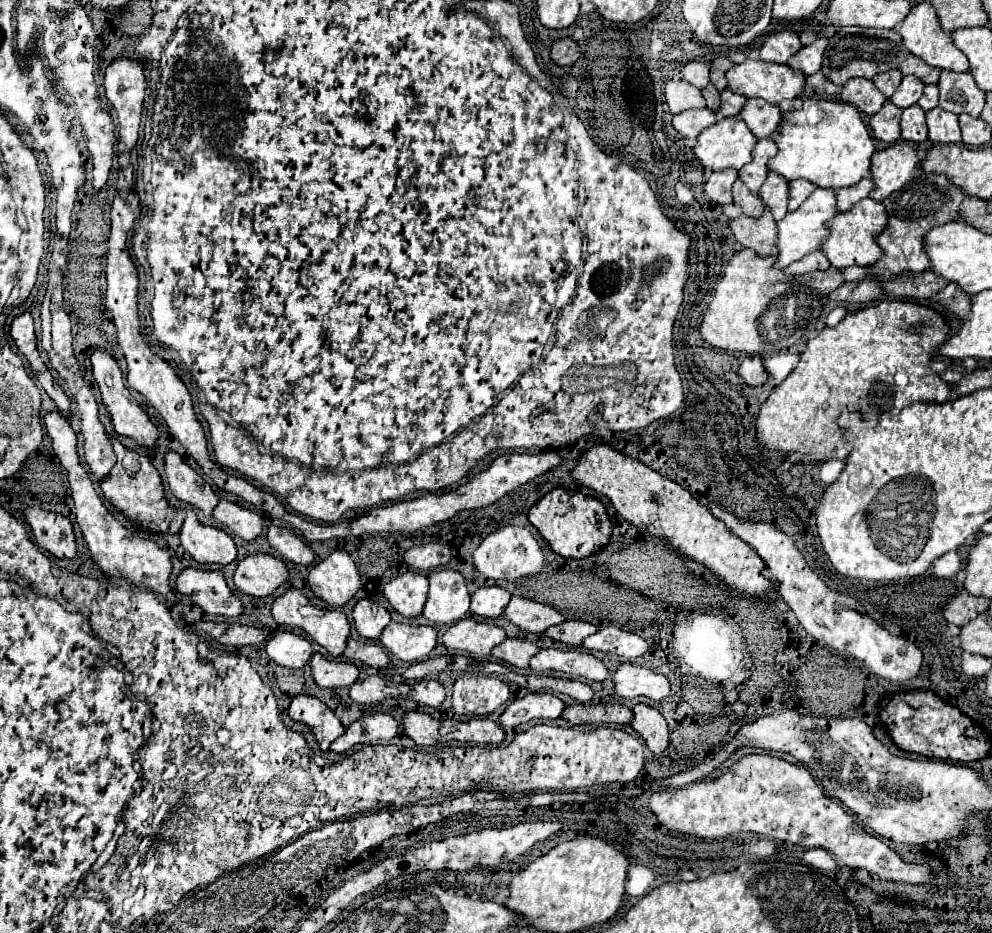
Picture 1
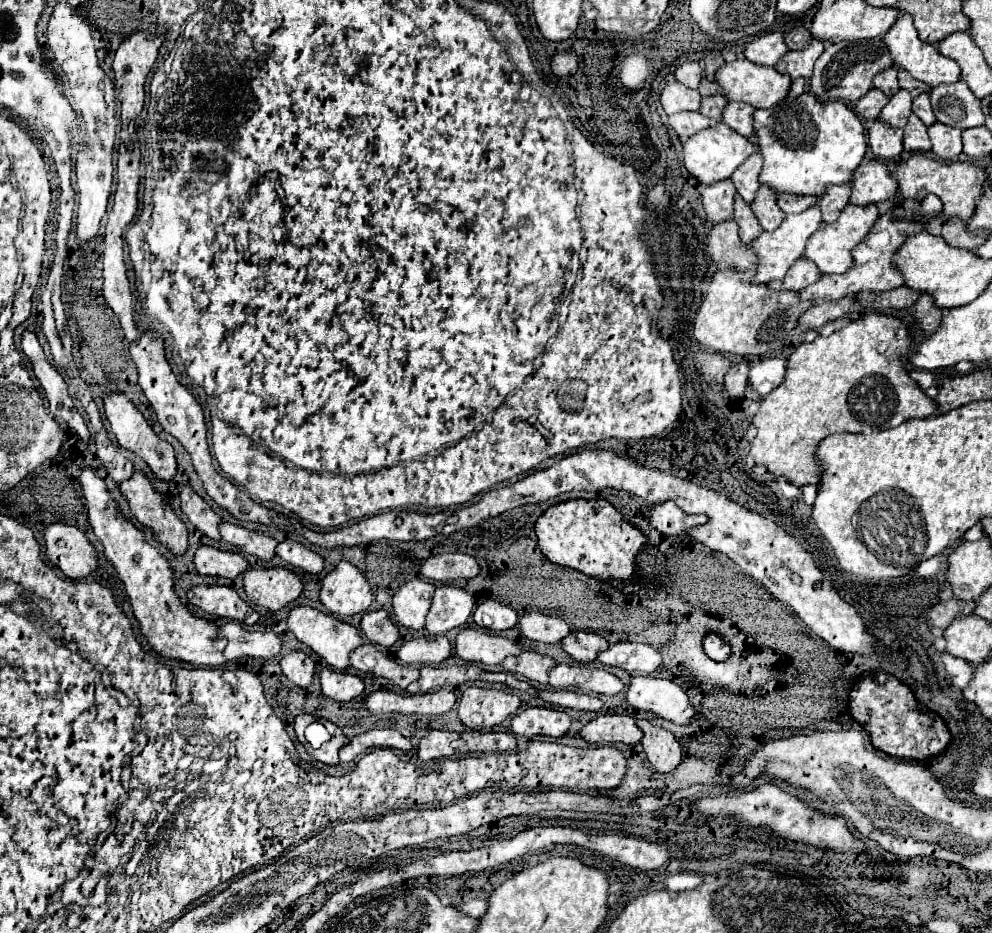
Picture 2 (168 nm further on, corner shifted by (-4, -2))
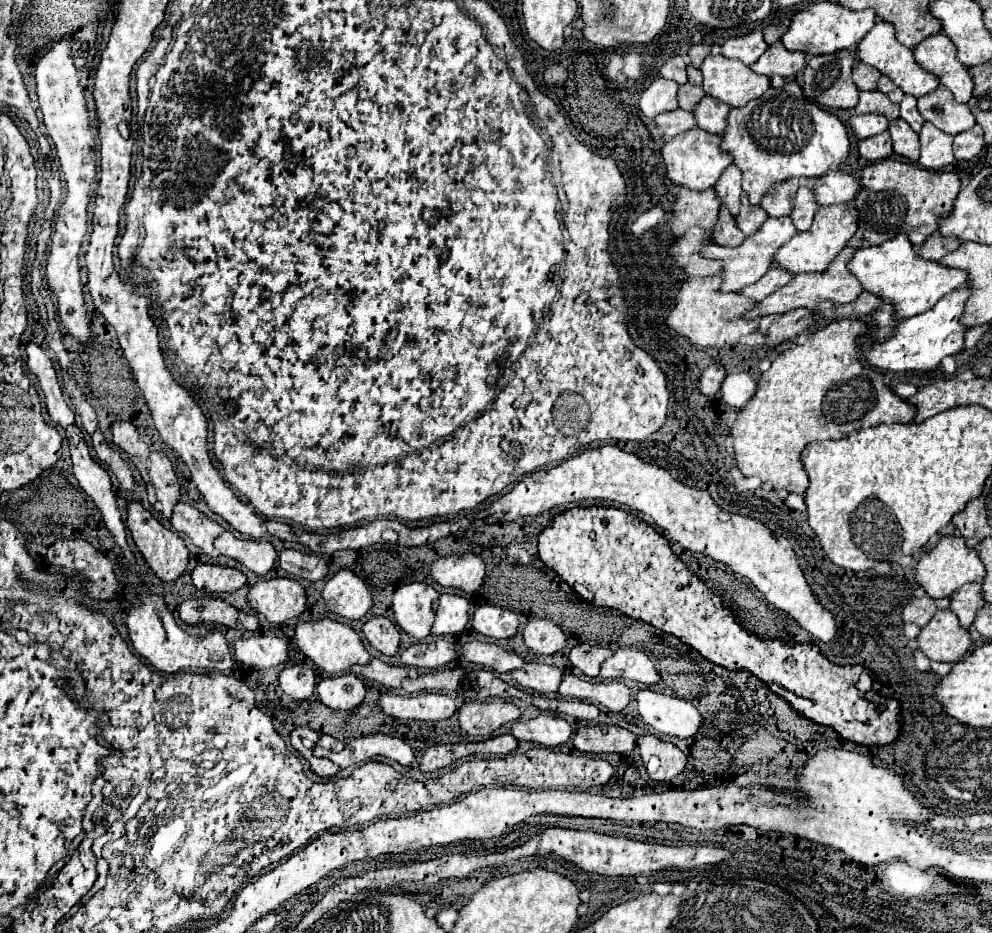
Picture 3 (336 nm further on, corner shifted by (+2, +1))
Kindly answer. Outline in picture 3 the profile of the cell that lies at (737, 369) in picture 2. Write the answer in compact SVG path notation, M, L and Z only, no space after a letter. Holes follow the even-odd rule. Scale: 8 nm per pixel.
M710 365L708 369L704 369L700 377L700 391L708 397L716 397L720 393L724 379L726 379L726 369L722 365Z

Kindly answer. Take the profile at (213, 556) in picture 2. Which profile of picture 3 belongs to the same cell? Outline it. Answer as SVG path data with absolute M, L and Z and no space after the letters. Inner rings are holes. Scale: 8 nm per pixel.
M200 563L192 571L192 581L196 589L204 589L208 593L224 593L224 591L240 589L246 583L246 575L234 567Z

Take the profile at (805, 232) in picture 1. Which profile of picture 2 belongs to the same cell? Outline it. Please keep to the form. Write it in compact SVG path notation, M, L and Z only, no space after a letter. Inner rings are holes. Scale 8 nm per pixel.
M812 206L810 210L800 212L800 214L786 214L786 218L782 220L782 224L780 224L776 230L772 230L772 232L762 232L754 242L748 244L748 246L754 250L754 254L758 256L756 274L754 274L752 282L756 282L756 284L768 284L770 280L780 280L780 278L784 278L784 274L788 272L788 268L790 268L798 258L802 258L806 240L808 240L820 226L824 226L824 224L822 224L822 216L820 216L820 208L818 208L818 206Z

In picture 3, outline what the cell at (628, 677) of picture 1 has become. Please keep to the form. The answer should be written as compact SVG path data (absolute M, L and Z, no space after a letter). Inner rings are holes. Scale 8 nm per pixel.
M640 689L634 695L634 705L644 723L672 737L692 737L702 723L698 709L690 701L656 693L652 689Z

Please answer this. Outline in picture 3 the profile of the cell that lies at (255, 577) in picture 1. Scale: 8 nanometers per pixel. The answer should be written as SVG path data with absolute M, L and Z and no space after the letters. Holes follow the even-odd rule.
M272 577L254 583L248 591L248 605L264 615L272 625L298 617L306 605L304 587L296 579Z

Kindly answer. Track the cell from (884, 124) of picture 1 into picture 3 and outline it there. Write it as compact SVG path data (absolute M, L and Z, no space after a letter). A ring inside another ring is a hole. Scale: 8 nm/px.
M884 131L884 133L878 133L878 135L872 135L872 137L862 139L858 143L858 151L868 161L880 161L880 159L890 157L892 155L892 139L890 139L890 133Z

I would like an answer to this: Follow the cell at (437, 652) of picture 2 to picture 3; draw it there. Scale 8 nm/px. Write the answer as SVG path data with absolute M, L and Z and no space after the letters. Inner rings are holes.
M426 639L402 651L400 661L408 667L444 667L456 657L454 645L446 639Z

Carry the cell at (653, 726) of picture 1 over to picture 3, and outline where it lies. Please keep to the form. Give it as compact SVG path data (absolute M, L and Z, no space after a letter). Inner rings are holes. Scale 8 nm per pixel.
M638 735L636 743L648 775L654 781L672 781L686 767L686 755L670 741L662 741L656 735Z

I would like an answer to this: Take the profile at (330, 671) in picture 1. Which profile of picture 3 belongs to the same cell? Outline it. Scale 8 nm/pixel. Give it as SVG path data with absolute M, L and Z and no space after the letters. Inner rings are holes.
M352 673L326 677L318 683L316 691L320 695L320 701L330 709L358 707L366 695L366 687L362 679Z

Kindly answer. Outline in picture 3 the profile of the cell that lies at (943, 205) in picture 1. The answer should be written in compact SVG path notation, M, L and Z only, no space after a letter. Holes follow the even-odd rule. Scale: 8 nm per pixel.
M844 247L834 259L832 263L828 265L826 271L822 273L798 273L788 285L780 287L776 293L768 295L764 301L760 301L752 311L746 313L746 317L754 319L754 317L762 317L762 315L774 315L774 313L786 313L786 311L792 311L792 309L800 309L800 307L810 307L814 309L820 301L834 301L836 305L840 303L850 303L854 301L860 293L862 293L862 285L858 283L858 279L850 273L848 269L848 263L852 261L854 253L858 251L860 247Z

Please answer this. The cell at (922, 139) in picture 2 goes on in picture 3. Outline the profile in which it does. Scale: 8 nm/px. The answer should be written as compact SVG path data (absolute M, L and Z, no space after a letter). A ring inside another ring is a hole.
M894 119L890 121L888 127L890 135L892 135L892 147L896 155L908 157L910 161L916 161L920 155L920 141L918 141L918 133L912 131L912 127L902 119Z

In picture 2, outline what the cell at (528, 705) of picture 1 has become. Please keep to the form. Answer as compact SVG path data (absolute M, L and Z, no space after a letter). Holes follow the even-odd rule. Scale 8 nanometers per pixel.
M528 708L512 718L512 732L526 738L534 738L538 734L560 738L568 734L568 728L568 714L556 708Z

